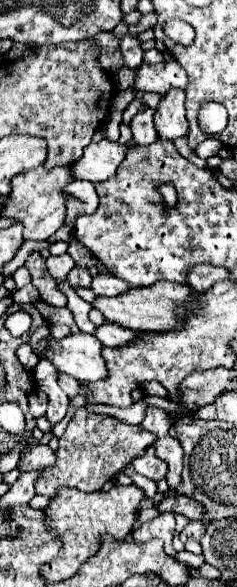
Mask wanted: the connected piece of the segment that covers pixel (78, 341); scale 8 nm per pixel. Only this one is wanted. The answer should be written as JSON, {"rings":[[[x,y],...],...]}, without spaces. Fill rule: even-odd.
{"rings":[[[69,333],[63,339],[47,337],[33,353],[55,365],[57,371],[75,377],[77,381],[99,381],[107,375],[101,357],[101,343],[89,333]]]}

